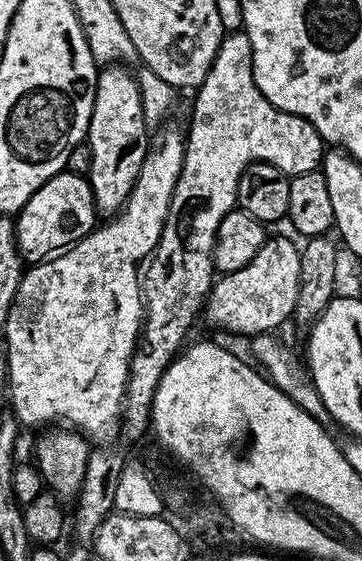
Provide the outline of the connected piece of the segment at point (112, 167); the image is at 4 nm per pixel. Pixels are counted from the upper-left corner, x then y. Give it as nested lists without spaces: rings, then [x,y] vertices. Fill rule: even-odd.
[[[106,64],[99,69],[98,83],[92,104],[85,142],[92,152],[92,168],[88,181],[94,193],[94,209],[99,215],[113,216],[125,206],[140,168],[146,159],[148,123],[142,107],[142,93],[138,79],[122,64]]]

